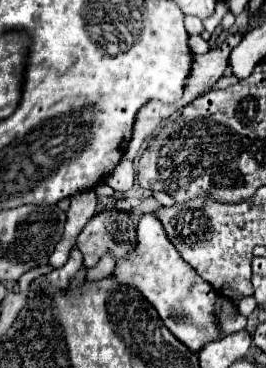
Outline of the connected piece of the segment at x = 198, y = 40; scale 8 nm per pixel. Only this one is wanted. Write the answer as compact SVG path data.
M200 35L189 37L189 48L193 54L203 54L209 50L209 44Z

